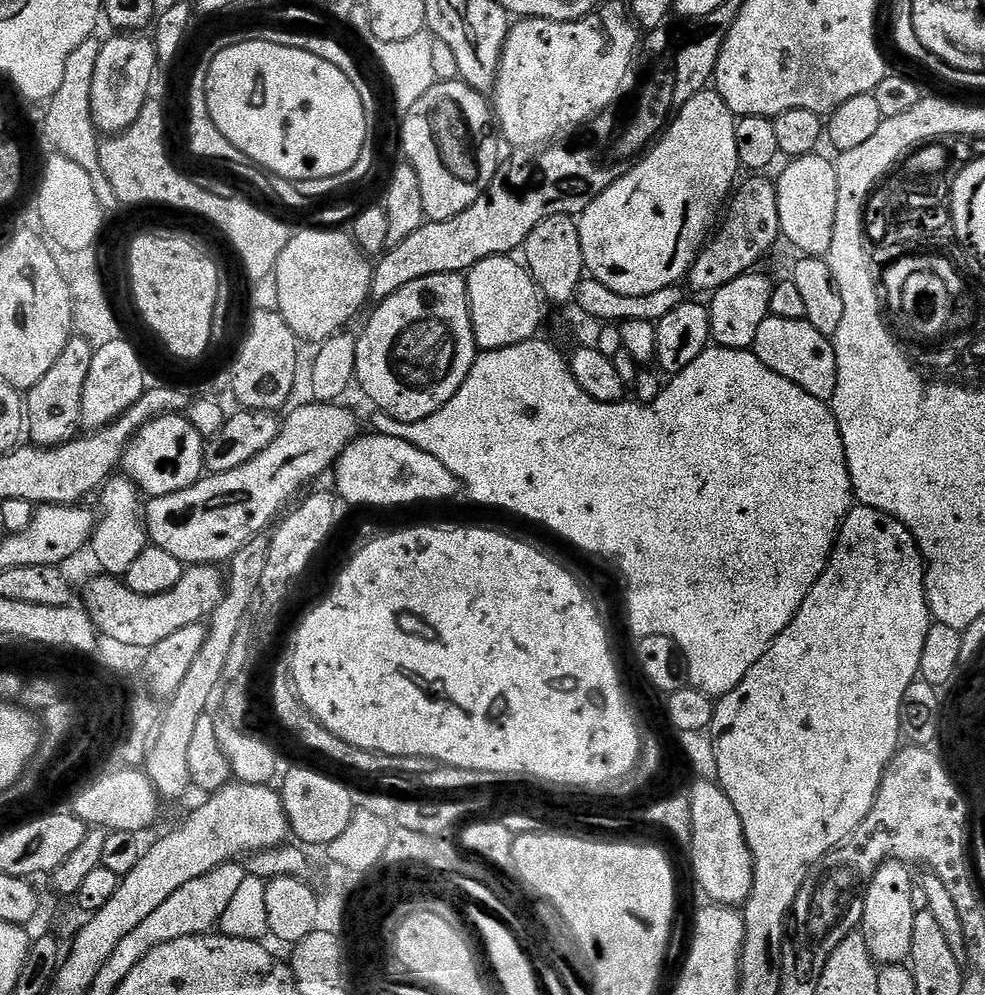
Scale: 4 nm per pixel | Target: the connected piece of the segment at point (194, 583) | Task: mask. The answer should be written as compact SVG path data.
M194 564L185 567L178 586L170 586L170 590L166 590L162 594L134 594L134 590L130 590L124 585L123 579L107 574L96 574L94 578L92 576L87 581L86 586L88 589L84 592L82 604L90 619L95 622L97 631L114 638L115 641L147 650L158 646L158 642L170 638L170 634L176 633L177 630L182 630L186 626L204 624L214 614L214 610L218 610L218 602L222 602L226 587L226 576L217 565Z

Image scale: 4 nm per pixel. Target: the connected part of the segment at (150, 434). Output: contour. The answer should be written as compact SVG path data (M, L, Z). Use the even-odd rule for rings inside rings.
M169 414L154 418L142 430L138 430L132 437L131 444L124 451L122 461L123 475L127 476L145 497L165 496L174 494L178 490L186 490L191 484L197 484L205 475L204 449L206 438L194 430L194 426L188 421L187 415Z

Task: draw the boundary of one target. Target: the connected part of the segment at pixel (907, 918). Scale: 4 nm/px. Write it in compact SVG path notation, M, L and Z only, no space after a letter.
M887 860L874 874L864 895L864 913L860 928L864 941L877 965L903 965L910 954L910 937L914 934L914 910L911 888L913 869L900 860Z

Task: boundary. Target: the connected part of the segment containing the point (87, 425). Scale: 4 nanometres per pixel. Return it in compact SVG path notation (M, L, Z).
M126 338L106 341L96 348L94 362L90 362L90 374L86 374L86 382L82 390L82 414L80 423L85 429L105 428L123 416L145 391L143 376L146 367L136 348Z

